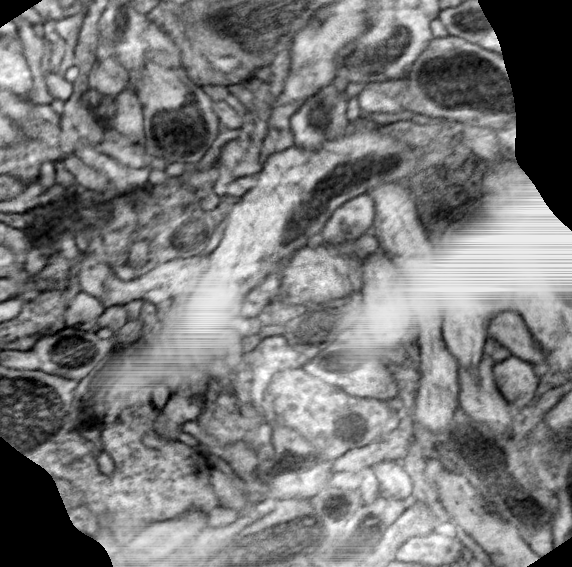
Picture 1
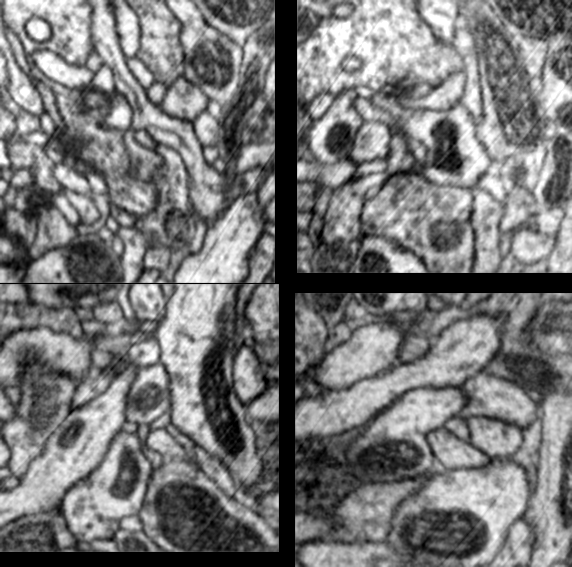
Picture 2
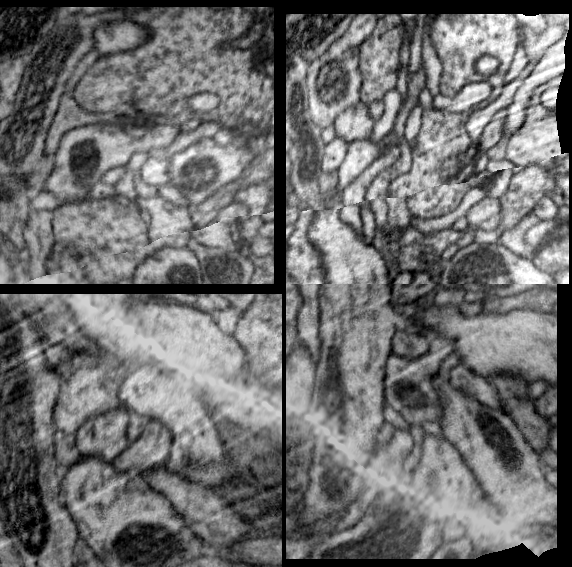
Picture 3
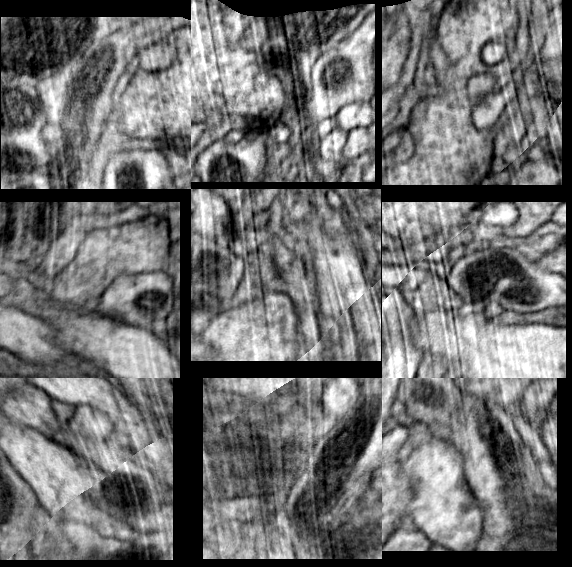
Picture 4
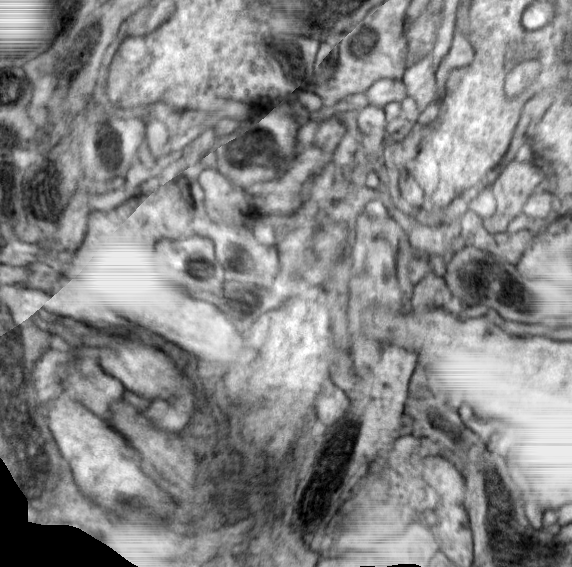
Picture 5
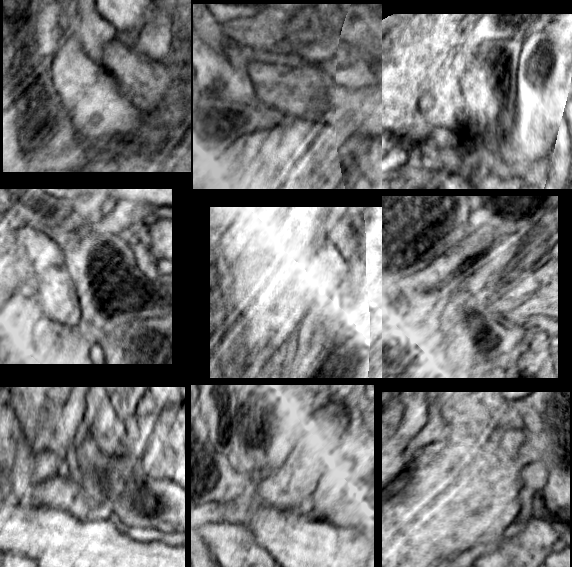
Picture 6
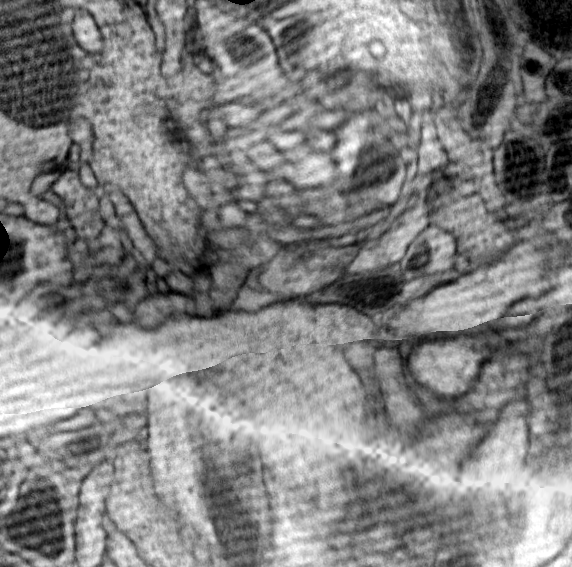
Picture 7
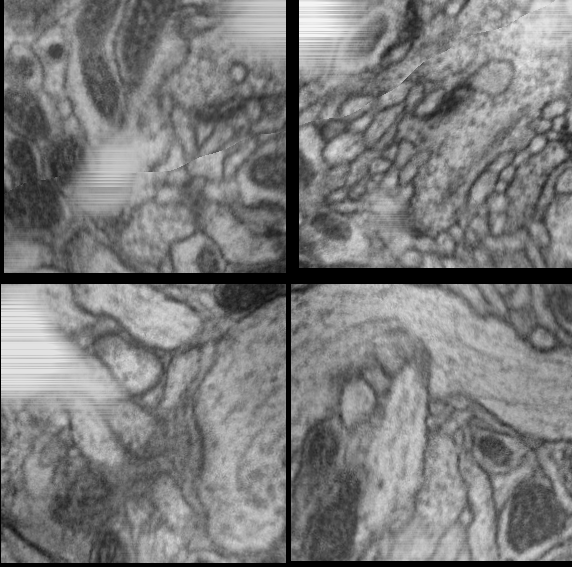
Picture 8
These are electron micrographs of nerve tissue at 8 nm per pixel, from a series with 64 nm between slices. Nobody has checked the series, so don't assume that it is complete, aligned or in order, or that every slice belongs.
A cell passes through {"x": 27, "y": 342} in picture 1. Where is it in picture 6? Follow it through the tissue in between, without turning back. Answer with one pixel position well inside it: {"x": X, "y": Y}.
{"x": 392, "y": 417}

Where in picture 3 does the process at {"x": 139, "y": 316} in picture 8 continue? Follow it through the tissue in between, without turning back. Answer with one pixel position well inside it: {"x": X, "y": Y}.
{"x": 188, "y": 335}

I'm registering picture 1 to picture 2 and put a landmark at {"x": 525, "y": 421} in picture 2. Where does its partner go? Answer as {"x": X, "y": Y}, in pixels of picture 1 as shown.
{"x": 517, "y": 419}

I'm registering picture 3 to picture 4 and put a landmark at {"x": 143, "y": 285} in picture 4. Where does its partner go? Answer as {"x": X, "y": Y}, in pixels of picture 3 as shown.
{"x": 170, "y": 259}

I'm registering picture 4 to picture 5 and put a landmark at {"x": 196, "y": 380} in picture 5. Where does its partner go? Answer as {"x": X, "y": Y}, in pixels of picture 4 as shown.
{"x": 113, "y": 381}

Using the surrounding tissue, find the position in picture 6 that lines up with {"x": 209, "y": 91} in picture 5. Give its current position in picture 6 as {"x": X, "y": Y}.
{"x": 418, "y": 114}

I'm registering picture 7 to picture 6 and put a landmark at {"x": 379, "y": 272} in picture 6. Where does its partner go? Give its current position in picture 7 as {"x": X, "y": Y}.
{"x": 172, "y": 456}

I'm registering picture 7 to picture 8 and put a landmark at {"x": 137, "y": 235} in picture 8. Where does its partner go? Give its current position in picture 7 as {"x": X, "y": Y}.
{"x": 488, "y": 227}

